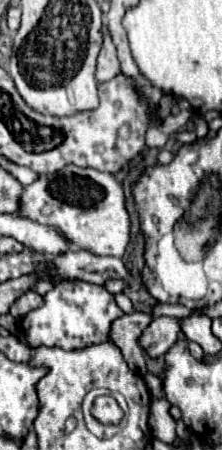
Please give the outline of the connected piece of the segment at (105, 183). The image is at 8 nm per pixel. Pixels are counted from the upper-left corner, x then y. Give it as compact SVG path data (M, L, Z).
M66 165L56 175L40 175L34 183L24 185L18 215L56 227L70 243L94 255L122 257L130 241L130 217L124 207L120 183L104 171L92 167Z

